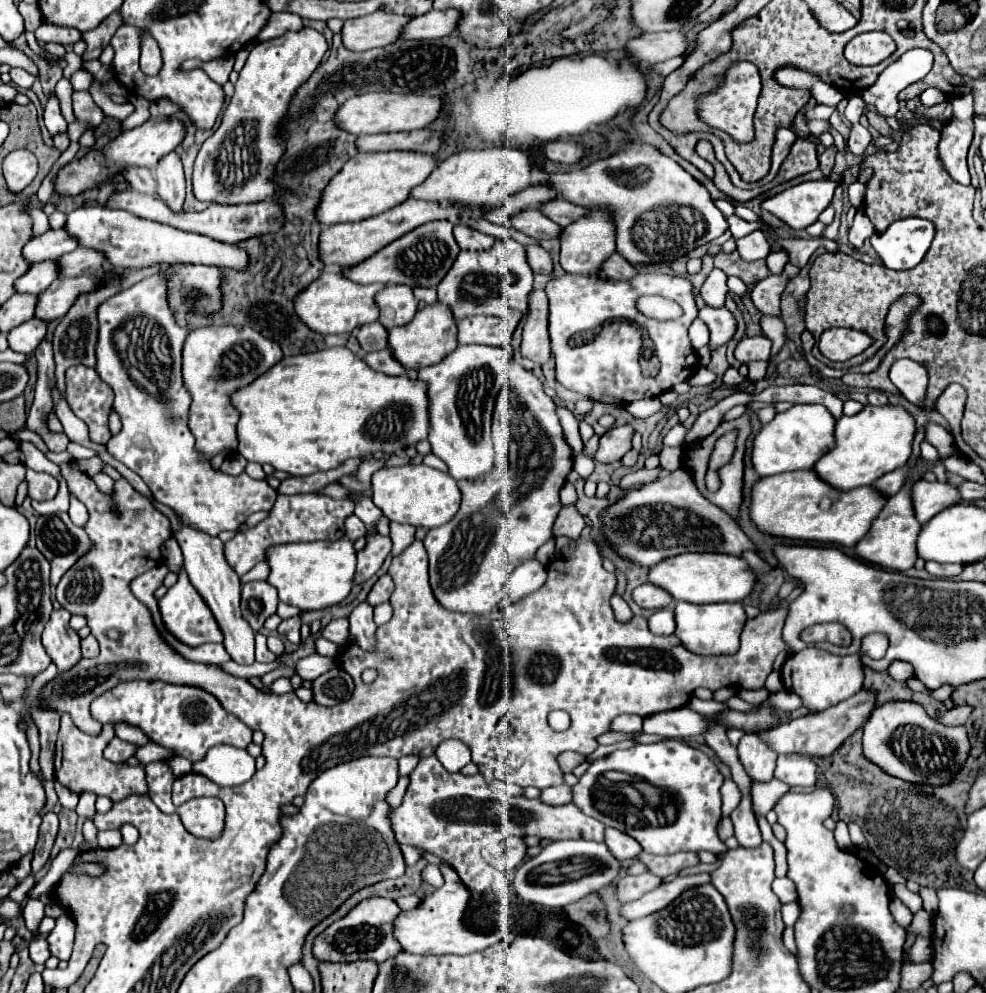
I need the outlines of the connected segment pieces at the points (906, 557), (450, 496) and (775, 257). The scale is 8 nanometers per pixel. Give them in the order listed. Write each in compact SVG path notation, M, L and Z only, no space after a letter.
M917 465L917 473L913 475L913 479L891 499L887 499L883 511L873 519L871 529L867 531L867 535L855 545L855 555L871 565L877 565L881 569L889 569L889 571L907 571L915 565L917 559L917 551L915 551L915 541L917 535L921 531L921 523L915 519L915 513L911 511L911 497L907 495L907 487L911 487L911 483L921 477L927 469L923 465Z
M423 463L419 465L401 465L401 467L383 467L371 477L373 503L387 515L391 521L409 523L413 527L439 527L447 523L461 505L461 491L457 481L449 473L441 473Z
M777 251L777 253L771 253L767 257L767 267L769 267L769 271L773 275L779 275L779 273L783 273L783 267L785 267L787 261L789 261L787 259L787 253L785 251Z

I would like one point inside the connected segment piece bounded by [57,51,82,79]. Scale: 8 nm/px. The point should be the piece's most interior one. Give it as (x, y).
(74, 62)

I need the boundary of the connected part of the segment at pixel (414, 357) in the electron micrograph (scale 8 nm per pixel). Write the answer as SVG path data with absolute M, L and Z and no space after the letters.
M441 303L427 305L425 309L417 311L413 321L403 327L393 327L387 337L389 351L395 361L399 361L405 369L423 369L429 365L437 365L445 355L449 355L457 347L455 339L455 319L451 319L451 311Z

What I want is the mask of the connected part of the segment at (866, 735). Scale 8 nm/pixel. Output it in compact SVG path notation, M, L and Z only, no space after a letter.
M887 701L873 709L863 727L863 753L883 771L913 783L947 783L969 753L965 727L943 727L935 723L919 703Z

